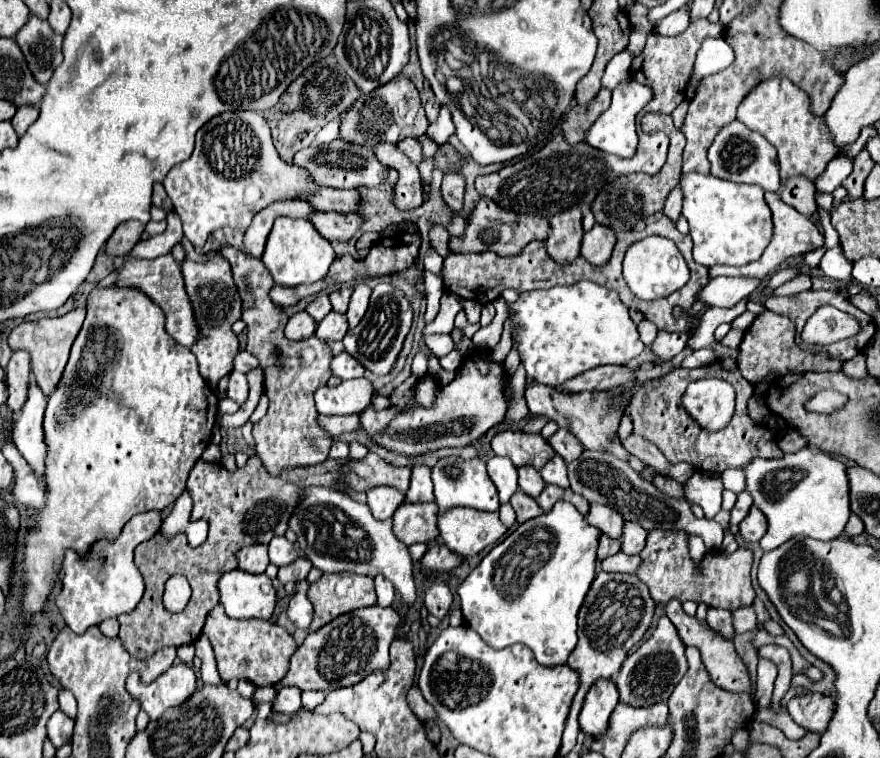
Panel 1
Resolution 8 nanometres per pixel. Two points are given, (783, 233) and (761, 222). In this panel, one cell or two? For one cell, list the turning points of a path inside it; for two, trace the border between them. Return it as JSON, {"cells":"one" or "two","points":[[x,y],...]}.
{"cells":"two","points":[[709,269],[717,265],[745,266],[746,264],[757,262],[762,257],[773,236],[772,213],[768,203],[765,201],[765,191]]}

